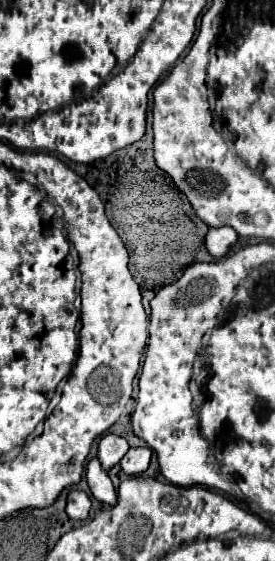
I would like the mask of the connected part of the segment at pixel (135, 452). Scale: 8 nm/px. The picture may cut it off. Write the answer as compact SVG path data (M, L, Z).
M138 447L138 449L130 449L122 461L122 471L130 477L136 477L136 475L142 475L148 465L150 465L150 449L148 447Z

